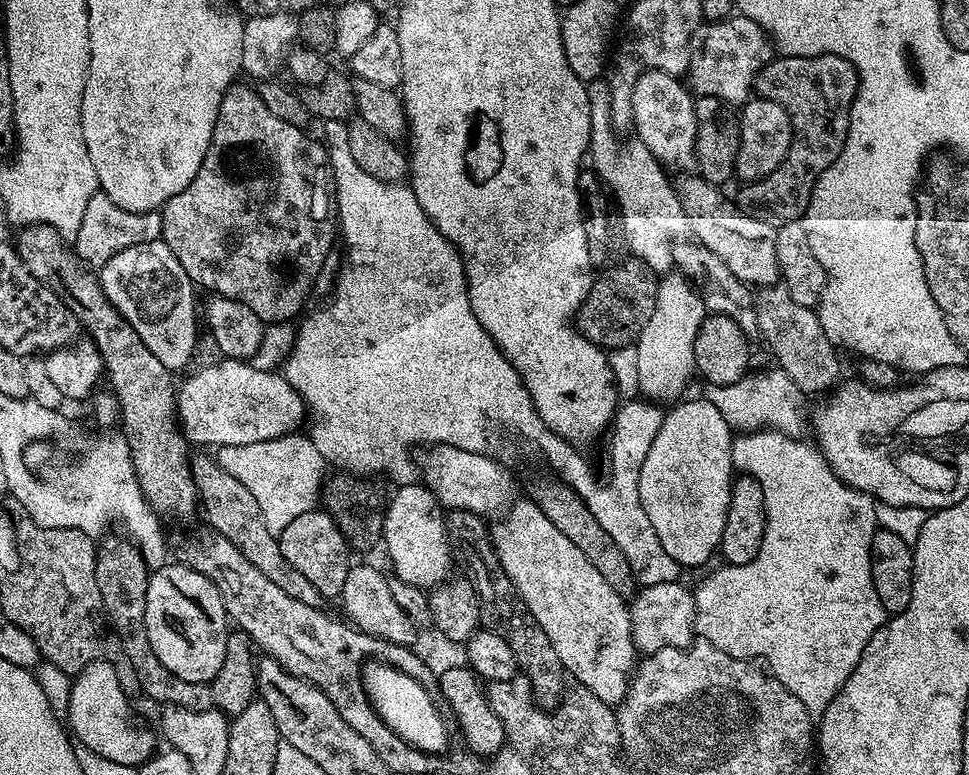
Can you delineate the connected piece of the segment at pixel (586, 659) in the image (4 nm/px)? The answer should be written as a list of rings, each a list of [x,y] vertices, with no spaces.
[[[531,498],[517,499],[512,505],[512,511],[499,522],[493,523],[490,528],[492,545],[498,554],[498,560],[502,562],[502,570],[510,578],[510,582],[516,587],[516,593],[522,598],[522,602],[534,614],[538,626],[546,630],[546,638],[550,638],[550,646],[562,662],[565,673],[572,676],[581,688],[589,688],[602,702],[610,706],[619,705],[624,695],[628,692],[628,685],[634,675],[633,669],[638,664],[638,653],[636,644],[632,640],[632,623],[628,617],[629,605],[625,597],[620,596],[594,570],[594,562],[546,518],[536,501]]]

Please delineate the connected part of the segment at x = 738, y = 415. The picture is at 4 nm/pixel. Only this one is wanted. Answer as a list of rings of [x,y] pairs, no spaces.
[[[779,366],[762,371],[745,373],[738,382],[730,384],[702,384],[701,397],[714,403],[732,429],[749,432],[761,429],[775,429],[785,436],[799,437],[800,428],[807,427],[808,418],[805,412],[803,392],[792,378]]]

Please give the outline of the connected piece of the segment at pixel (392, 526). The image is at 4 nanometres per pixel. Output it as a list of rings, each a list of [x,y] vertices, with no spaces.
[[[420,482],[398,489],[396,497],[389,504],[387,501],[382,544],[388,547],[392,568],[399,579],[423,590],[431,590],[449,579],[454,556],[444,525],[445,515],[434,493]]]

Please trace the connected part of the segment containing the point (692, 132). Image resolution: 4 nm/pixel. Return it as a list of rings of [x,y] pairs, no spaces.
[[[650,70],[644,72],[638,82],[634,82],[631,127],[636,128],[635,135],[661,164],[669,169],[688,170],[693,167],[696,150],[696,100],[677,77],[662,70]]]

